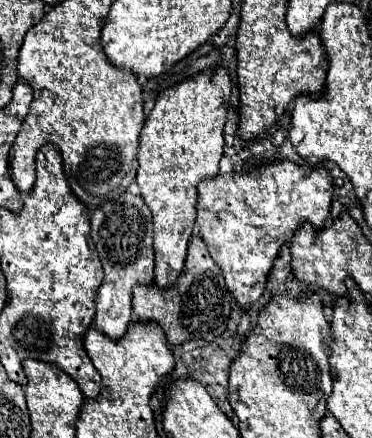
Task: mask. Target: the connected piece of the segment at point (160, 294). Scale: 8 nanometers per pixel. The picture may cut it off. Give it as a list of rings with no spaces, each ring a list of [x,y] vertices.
[[[192,235],[190,239],[186,265],[174,287],[170,287],[166,293],[156,285],[134,287],[134,321],[156,321],[164,329],[168,343],[174,347],[190,339],[212,339],[212,333],[222,333],[230,317],[230,307],[232,295],[224,285],[222,271],[198,235]]]

